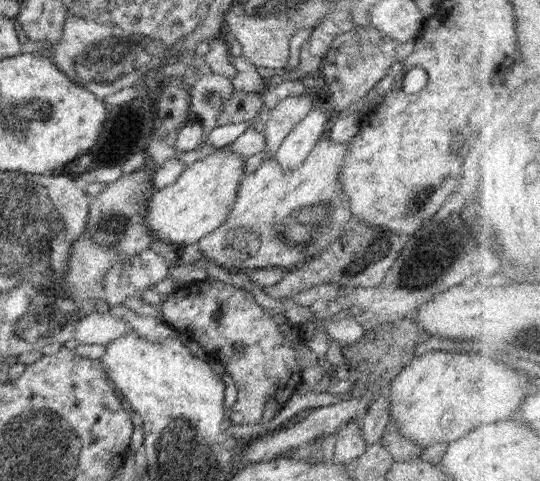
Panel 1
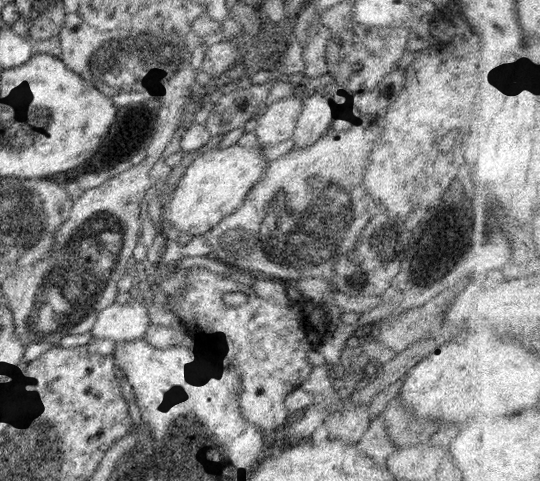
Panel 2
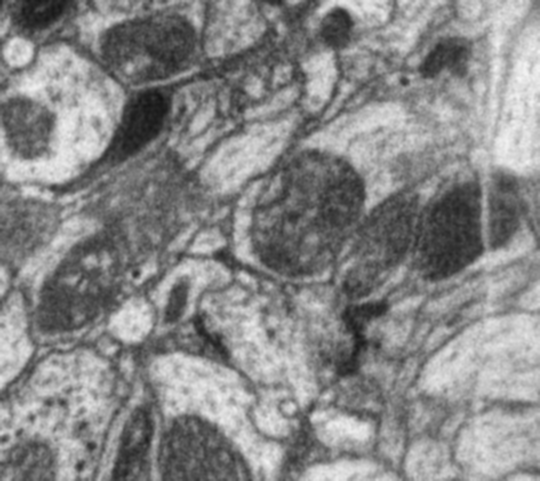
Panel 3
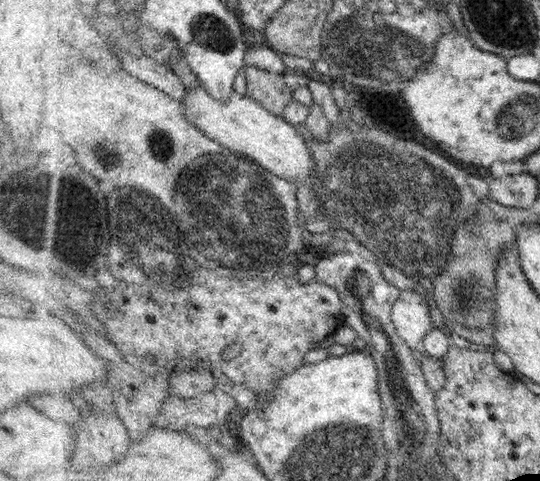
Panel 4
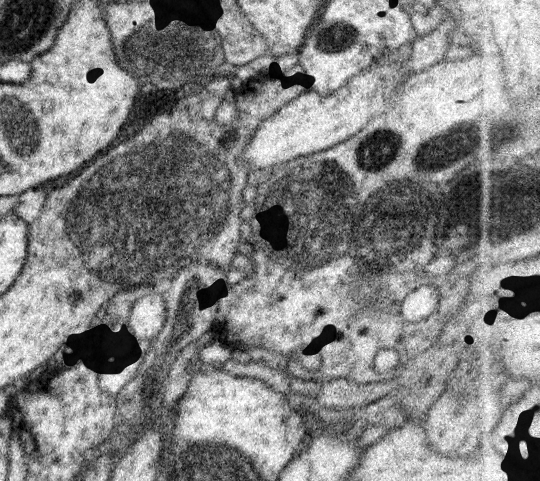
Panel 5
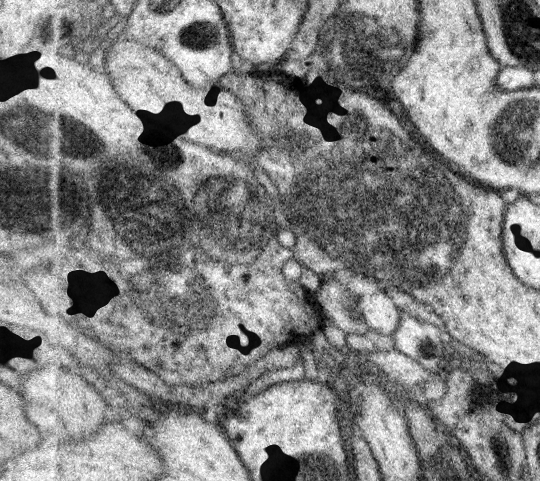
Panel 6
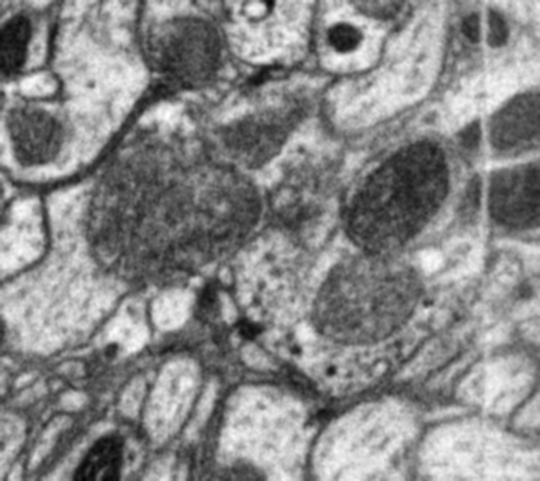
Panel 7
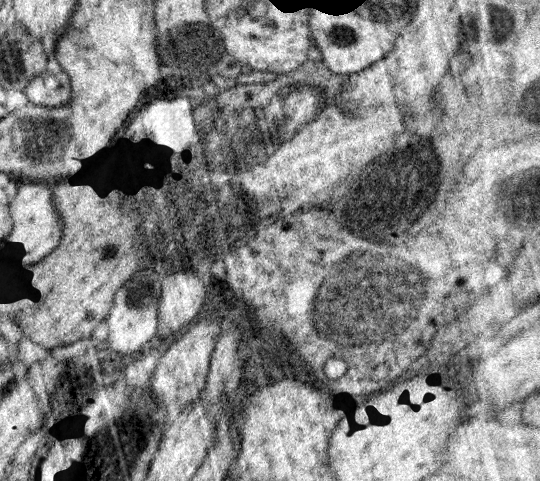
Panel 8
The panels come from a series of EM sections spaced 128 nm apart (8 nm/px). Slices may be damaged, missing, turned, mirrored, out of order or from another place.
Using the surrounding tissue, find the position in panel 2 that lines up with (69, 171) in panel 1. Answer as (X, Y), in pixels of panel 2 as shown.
(66, 173)

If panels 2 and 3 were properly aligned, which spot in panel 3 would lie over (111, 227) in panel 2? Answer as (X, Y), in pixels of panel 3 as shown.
(117, 231)

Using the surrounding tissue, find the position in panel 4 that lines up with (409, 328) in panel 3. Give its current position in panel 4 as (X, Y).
(123, 325)

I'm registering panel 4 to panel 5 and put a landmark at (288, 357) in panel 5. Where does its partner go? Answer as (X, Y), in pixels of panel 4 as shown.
(256, 354)

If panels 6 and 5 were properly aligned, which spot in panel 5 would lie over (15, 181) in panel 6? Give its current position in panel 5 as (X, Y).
(524, 181)

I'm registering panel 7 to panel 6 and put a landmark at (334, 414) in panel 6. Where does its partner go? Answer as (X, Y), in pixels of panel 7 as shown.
(205, 414)

